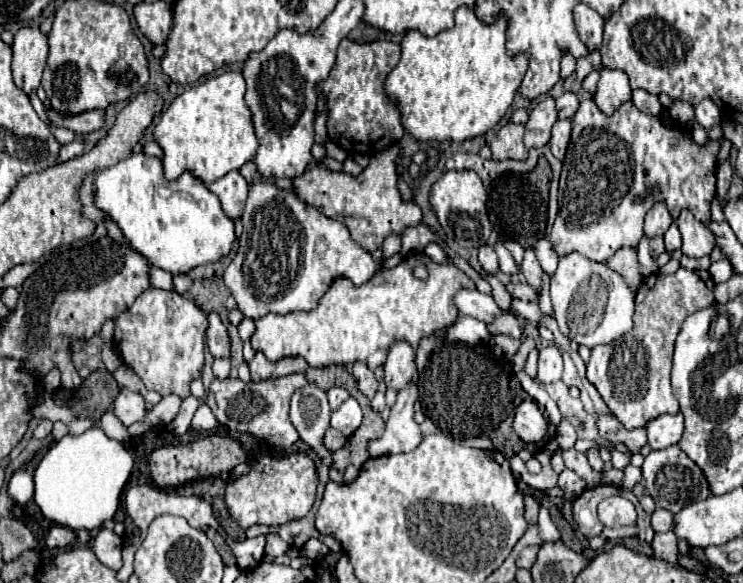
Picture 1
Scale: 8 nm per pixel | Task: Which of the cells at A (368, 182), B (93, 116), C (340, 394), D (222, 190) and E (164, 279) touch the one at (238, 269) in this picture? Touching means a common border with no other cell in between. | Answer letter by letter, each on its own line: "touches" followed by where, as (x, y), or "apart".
A: touches (331, 219)
B: apart
C: apart
D: touches (246, 201)
E: apart

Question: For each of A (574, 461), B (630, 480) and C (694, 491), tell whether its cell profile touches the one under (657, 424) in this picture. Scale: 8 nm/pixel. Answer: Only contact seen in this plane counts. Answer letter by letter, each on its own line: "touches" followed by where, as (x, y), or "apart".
A: apart
B: apart
C: touches (664, 447)

